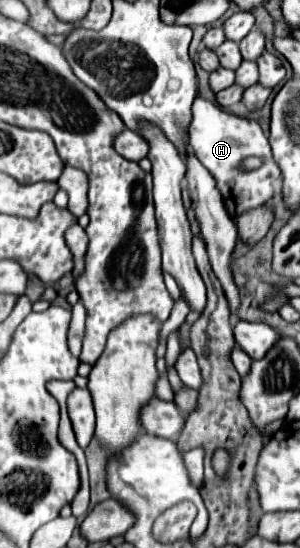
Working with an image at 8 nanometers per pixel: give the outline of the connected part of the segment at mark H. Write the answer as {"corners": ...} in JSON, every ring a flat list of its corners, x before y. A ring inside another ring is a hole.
{"corners":[[197,97,193,103,193,121,189,127,189,145,195,157,205,165,205,169,215,177,217,189,223,195,225,209,231,217,241,215,247,209,255,209,271,201,273,197,273,179,281,177,279,165,271,157,269,139,257,121,239,117,223,111,215,101,207,97],[245,157,261,157,263,165,255,171,239,171,239,163]]}

